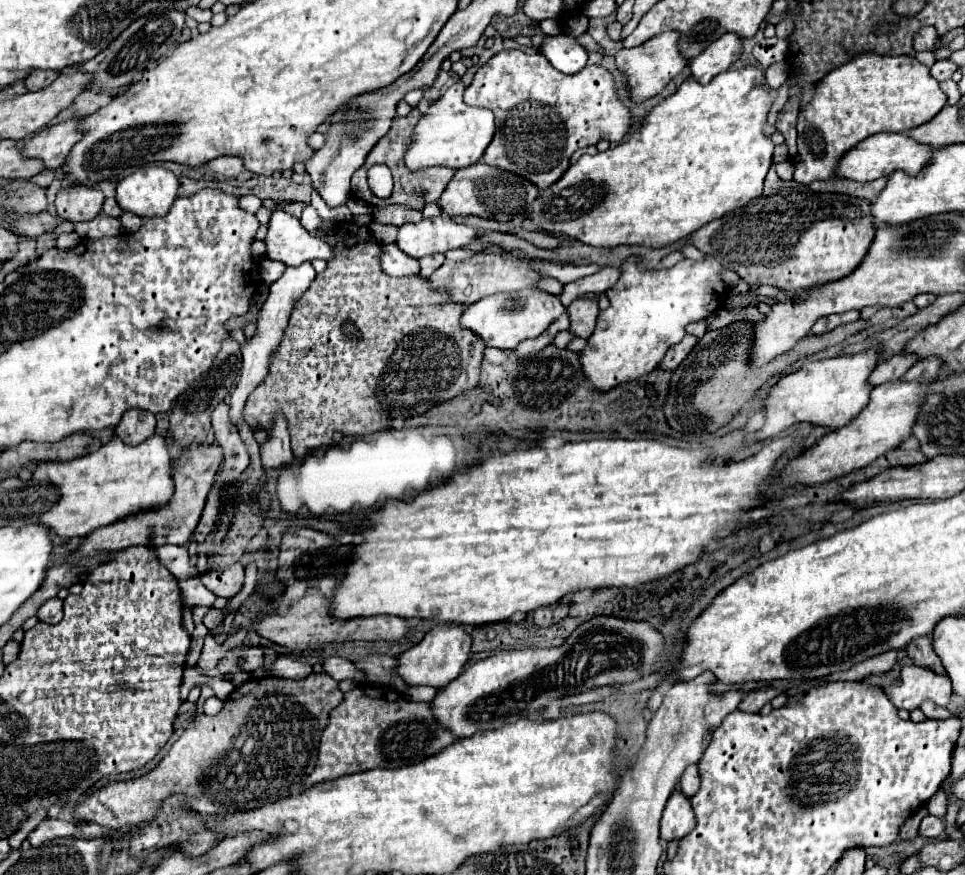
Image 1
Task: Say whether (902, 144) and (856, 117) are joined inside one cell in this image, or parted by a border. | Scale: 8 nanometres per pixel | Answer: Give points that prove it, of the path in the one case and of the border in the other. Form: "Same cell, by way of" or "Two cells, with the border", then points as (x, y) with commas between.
Two cells, with the border (836, 177), (836, 169), (842, 160), (843, 154), (847, 150), (854, 148), (855, 144), (858, 144), (861, 140), (880, 133), (907, 133)

